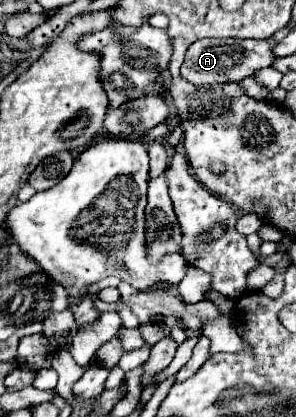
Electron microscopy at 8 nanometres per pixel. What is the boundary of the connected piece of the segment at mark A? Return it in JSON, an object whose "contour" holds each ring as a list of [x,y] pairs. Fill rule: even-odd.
{"contour":[[[203,38],[189,46],[185,52],[185,62],[181,66],[183,78],[191,80],[195,86],[207,84],[221,84],[221,82],[241,82],[243,78],[251,76],[253,72],[271,66],[275,62],[275,38],[255,40],[255,38]]]}

